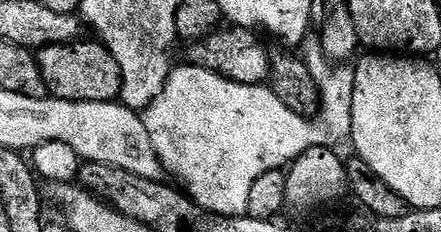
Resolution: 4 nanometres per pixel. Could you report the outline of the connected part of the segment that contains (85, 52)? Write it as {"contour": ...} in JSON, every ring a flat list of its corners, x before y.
{"contour":[[77,39,67,45,47,45,39,50,38,62,49,94,57,101,106,103,119,98,122,91,122,67,99,40]]}

